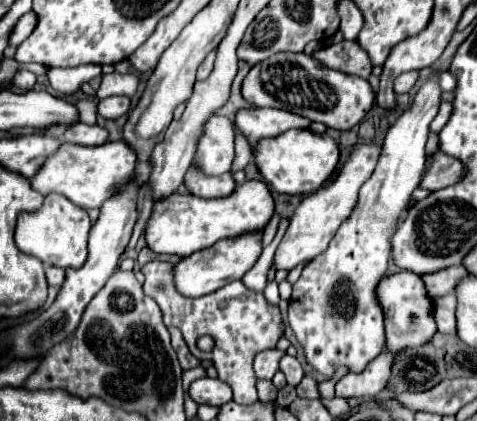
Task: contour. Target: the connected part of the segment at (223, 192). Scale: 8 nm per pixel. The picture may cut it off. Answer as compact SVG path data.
M193 166L189 168L185 176L185 186L191 190L191 194L199 198L227 198L235 190L235 180L231 174L221 174L221 176L203 176L197 172Z

